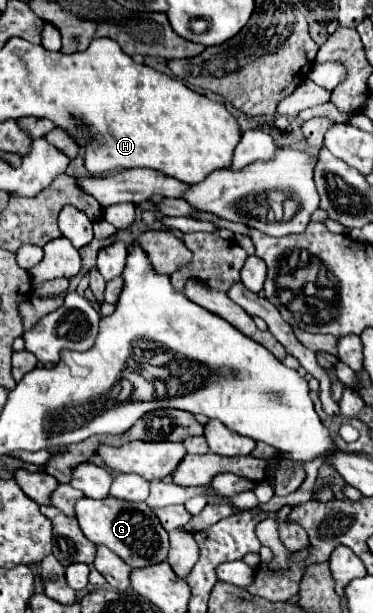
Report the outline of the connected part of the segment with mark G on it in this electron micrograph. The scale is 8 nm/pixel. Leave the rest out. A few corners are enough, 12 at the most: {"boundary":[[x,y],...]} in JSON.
{"boundary":[[81,497],[85,537],[127,565],[167,559],[169,535],[145,503]]}

